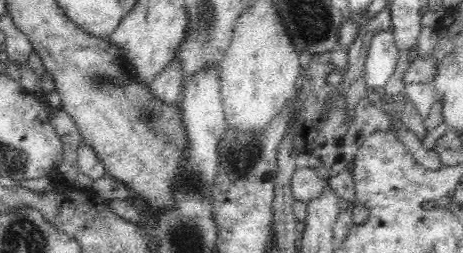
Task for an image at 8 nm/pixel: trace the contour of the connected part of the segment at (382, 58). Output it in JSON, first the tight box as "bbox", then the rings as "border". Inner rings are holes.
{"bbox":[362,30,399,93],"border":[[[391,30],[380,31],[374,35],[367,51],[365,71],[362,75],[366,93],[385,87],[398,65],[399,53]]]}

